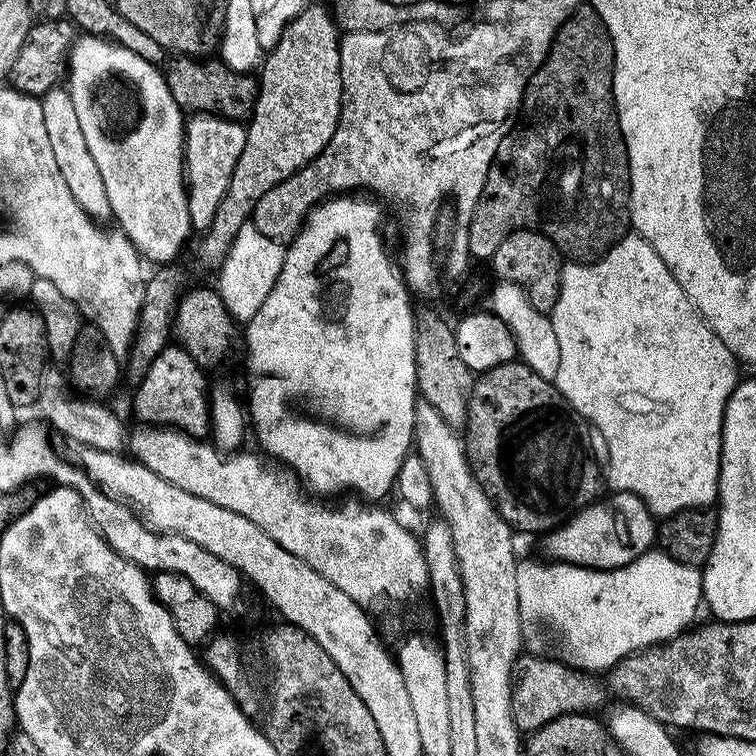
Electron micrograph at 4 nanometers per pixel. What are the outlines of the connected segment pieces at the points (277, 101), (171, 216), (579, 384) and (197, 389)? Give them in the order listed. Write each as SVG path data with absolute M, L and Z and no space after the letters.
M309 3L282 30L282 38L267 49L258 68L256 105L246 124L246 146L242 146L238 166L230 174L230 186L214 210L214 222L199 233L196 256L206 267L215 269L223 264L238 230L249 223L262 194L318 158L334 138L342 110L341 35L331 11L325 5Z
M80 34L72 45L72 53L68 55L66 89L74 102L87 149L106 186L114 220L120 223L117 224L119 231L127 236L145 261L156 260L157 265L175 261L194 229L190 222L188 189L184 178L186 116L180 111L178 102L174 102L163 71L157 65L146 62L146 58L138 58L134 50L126 50L126 46L103 36Z
M629 234L612 249L601 256L598 260L593 260L590 264L581 264L579 262L568 262L560 269L560 293L558 294L558 302L554 302L554 310L550 313L550 319L554 326L554 334L558 334L558 374L555 378L555 386L557 390L566 398L566 402L570 402L570 406L574 406L574 410L578 410L578 414L582 414L585 420L593 429L600 431L600 436L604 439L604 444L608 447L608 464L606 460L606 480L613 484L616 492L632 492L635 496L640 496L644 500L644 504L657 517L672 516L676 512L681 512L687 508L706 508L717 503L720 494L720 459L722 458L722 426L724 425L724 411L726 410L726 402L730 398L730 394L735 390L738 381L741 379L742 373L739 372L738 361L735 354L728 349L726 342L722 342L722 338L718 338L718 334L714 334L714 330L710 325L700 317L700 312L690 302L690 298L682 290L682 286L678 286L678 282L674 278L674 274L670 274L670 270L666 266L666 262L662 262L662 258L658 258L658 254L654 250L654 246L650 246L650 242L646 242L641 236Z
M169 346L163 348L158 354L158 358L154 358L154 362L150 362L150 366L146 370L144 376L139 377L136 388L136 397L132 400L132 408L136 411L136 416L141 425L144 426L167 426L169 428L179 428L188 436L193 436L196 440L205 439L209 435L212 419L208 413L208 394L210 391L210 380L207 380L205 369L198 366L198 362L194 362L194 358L190 358L190 354L186 354L186 350L182 350L179 346Z

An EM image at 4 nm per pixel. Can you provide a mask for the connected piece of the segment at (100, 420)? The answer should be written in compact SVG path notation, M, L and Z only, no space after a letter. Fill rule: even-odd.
M56 366L45 368L42 374L40 393L36 399L35 407L37 409L40 408L41 414L44 415L62 435L69 436L72 440L78 440L79 445L93 448L94 450L119 453L126 444L126 428L124 432L123 422L104 405L107 403L101 402L96 398L85 398L83 395L73 391L69 381L66 379L65 373L63 376L59 371L63 372Z

